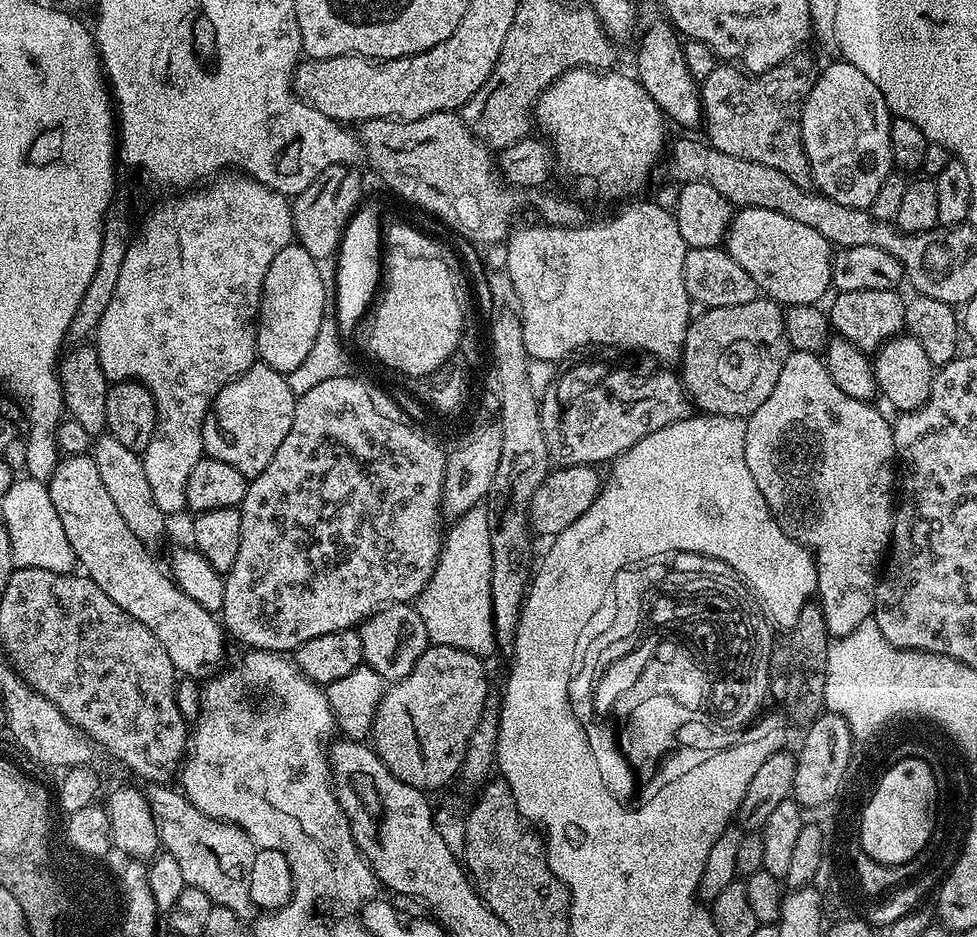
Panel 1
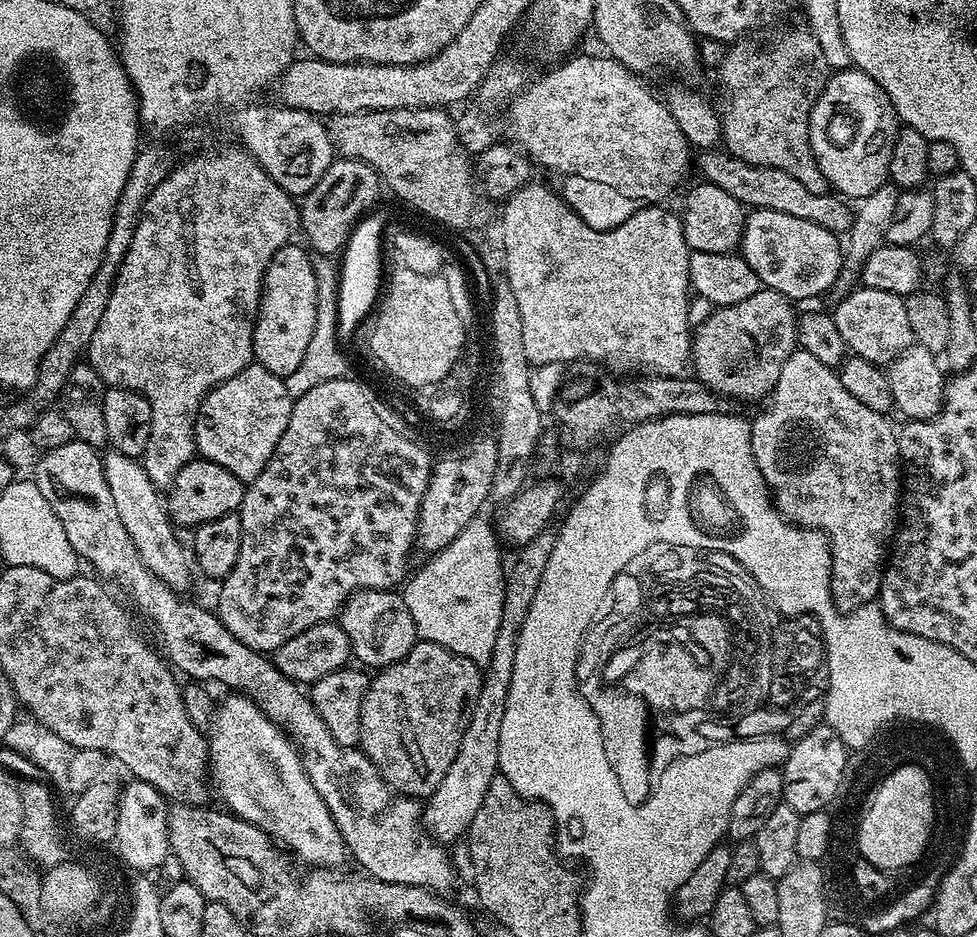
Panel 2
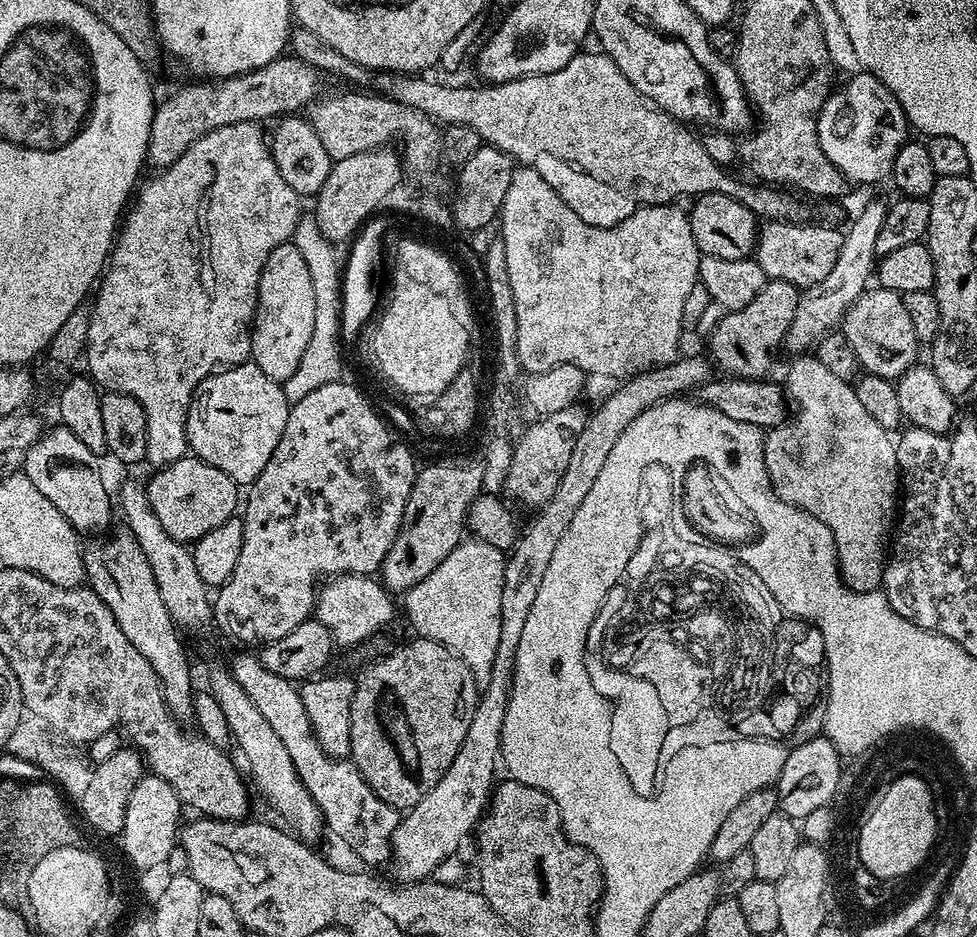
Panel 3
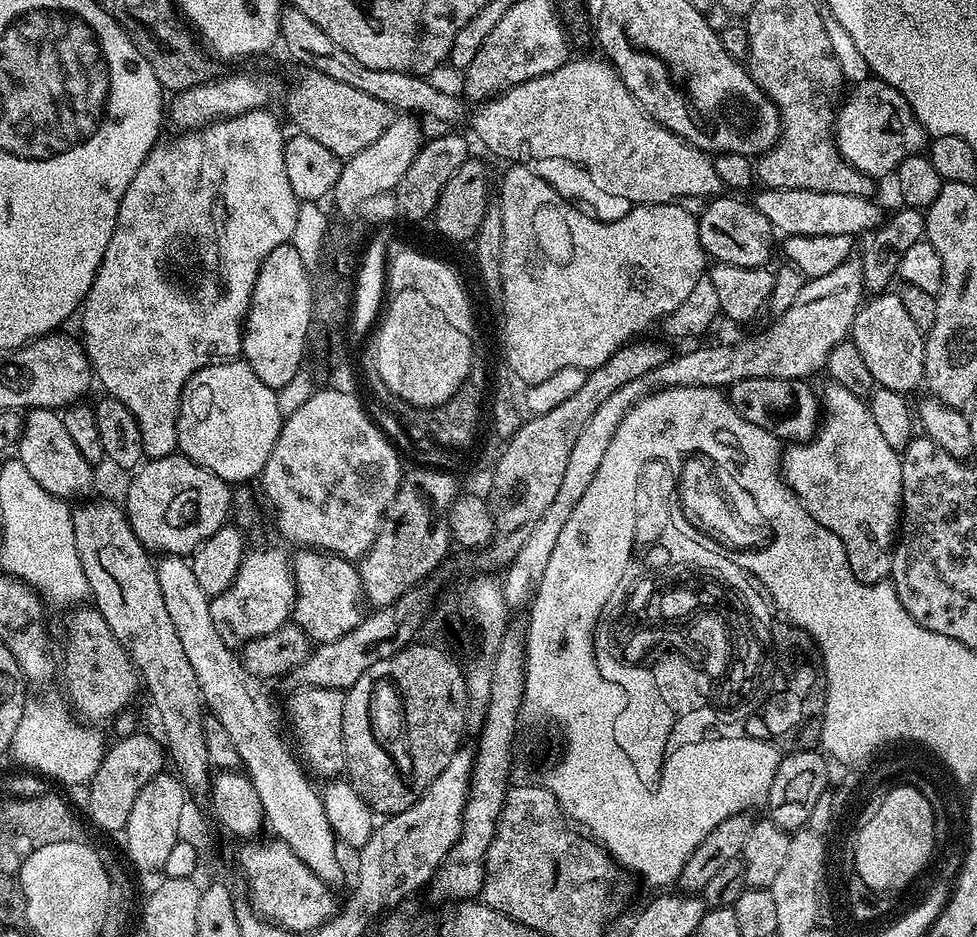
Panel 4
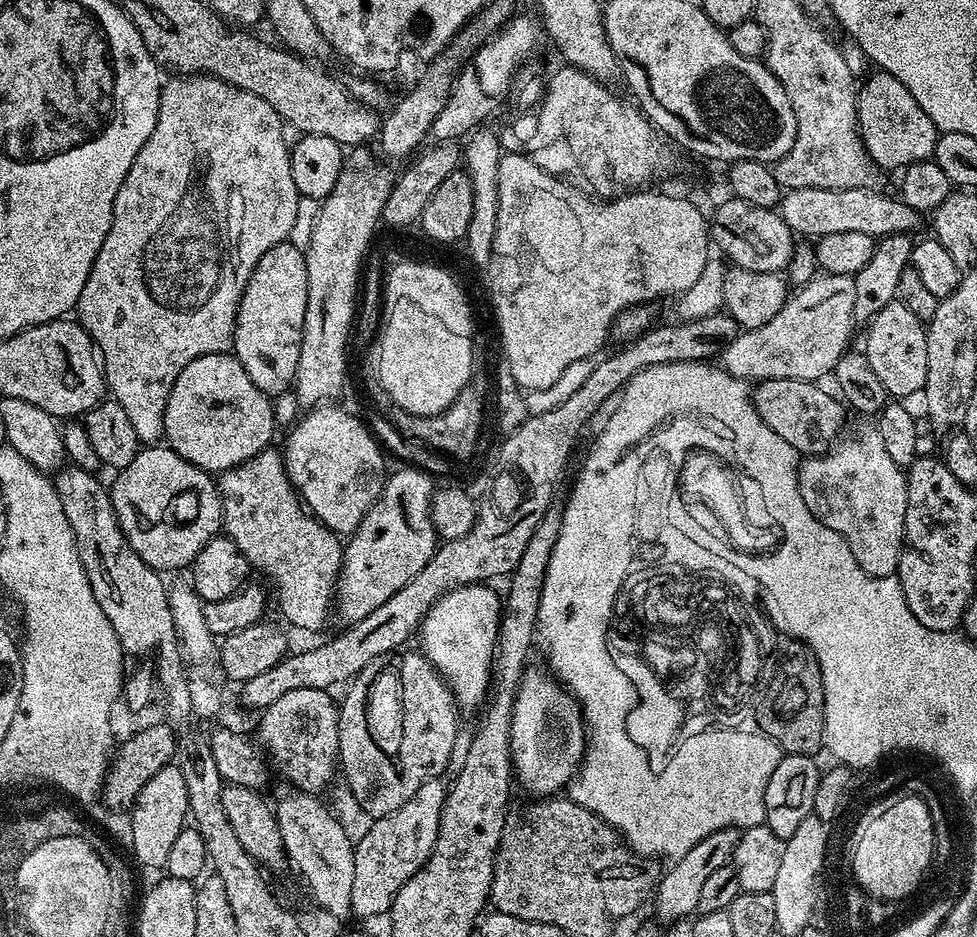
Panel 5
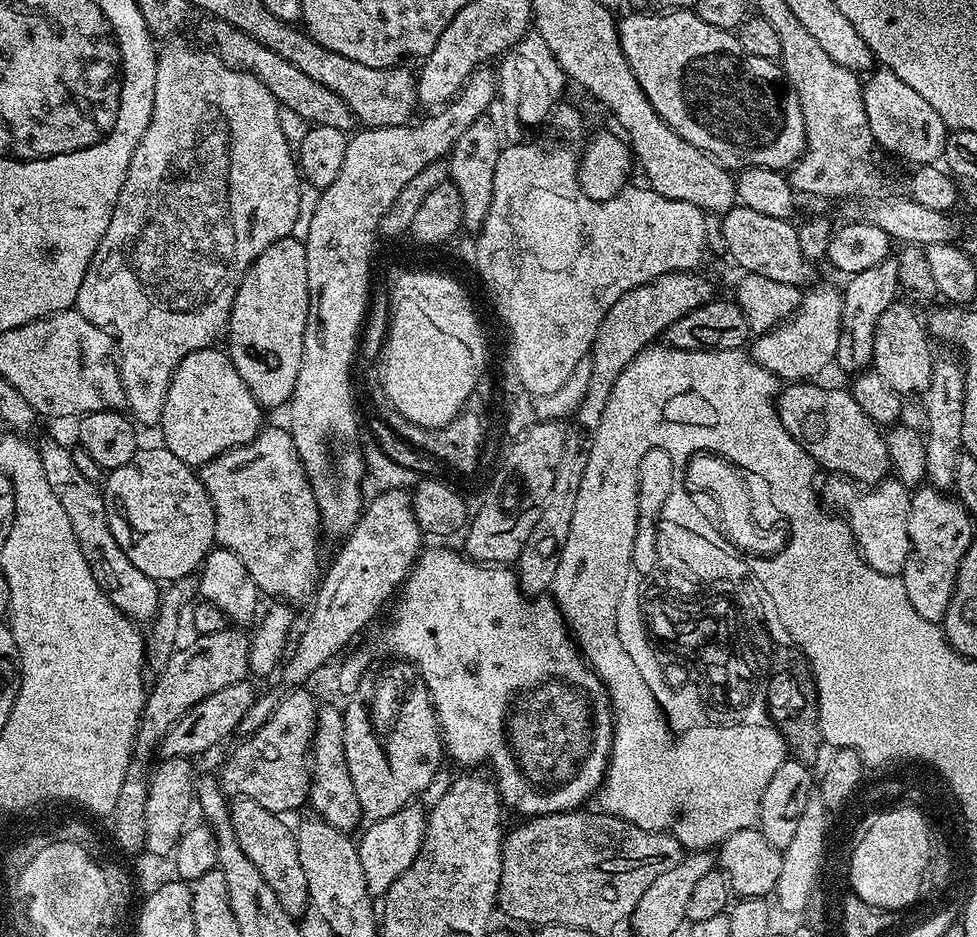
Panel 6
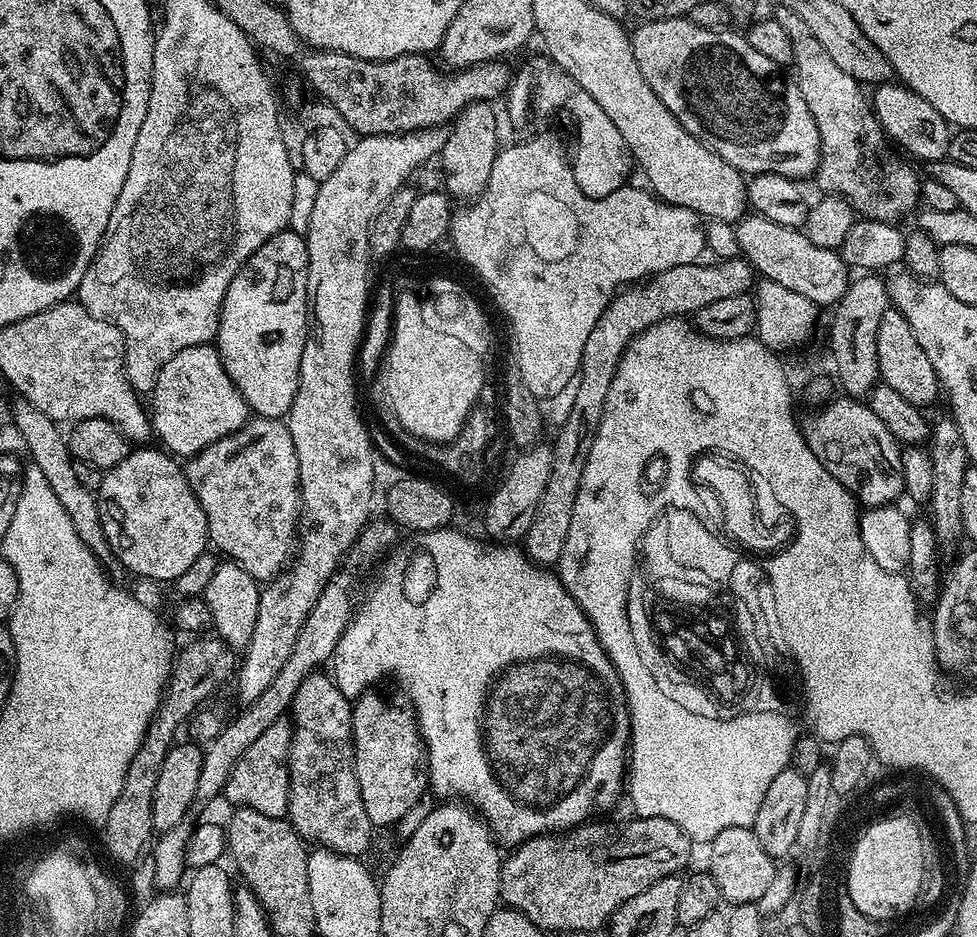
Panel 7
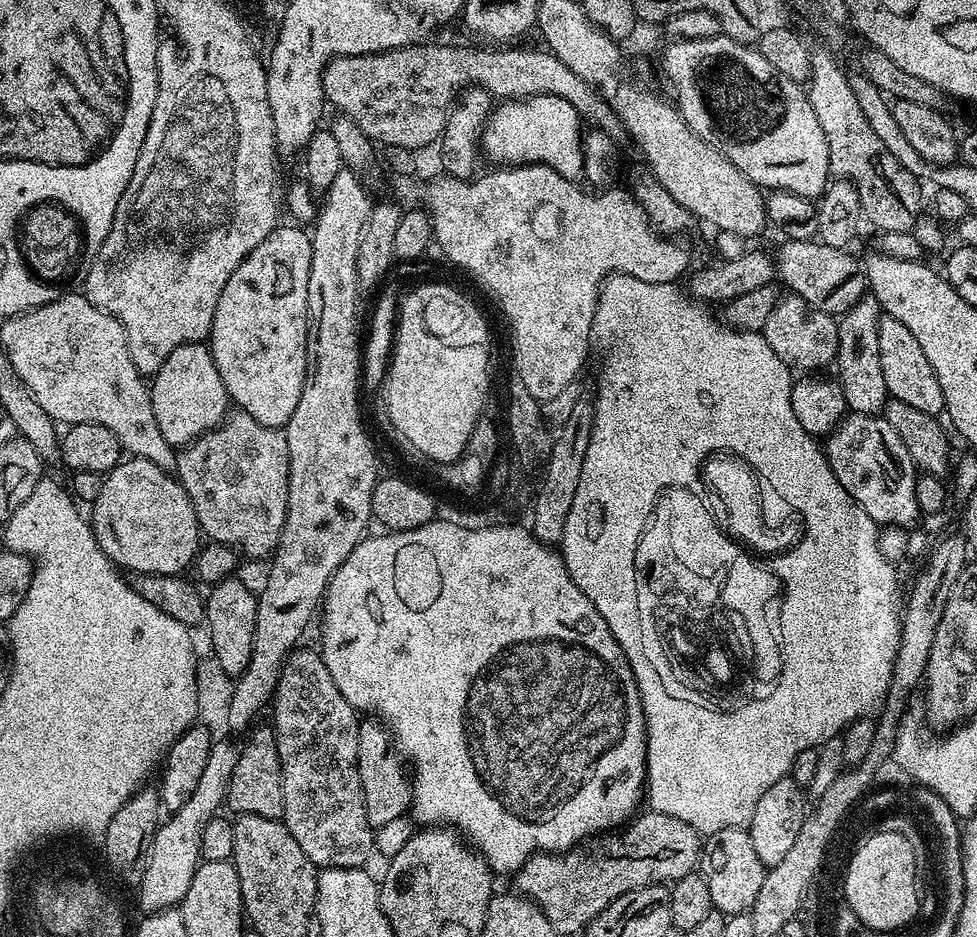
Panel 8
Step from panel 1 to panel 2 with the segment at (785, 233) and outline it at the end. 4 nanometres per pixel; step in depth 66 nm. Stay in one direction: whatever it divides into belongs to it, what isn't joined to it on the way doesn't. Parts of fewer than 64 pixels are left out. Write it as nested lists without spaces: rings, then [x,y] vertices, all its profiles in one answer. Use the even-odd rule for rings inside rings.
[[[758,208],[745,215],[744,233],[740,239],[738,252],[750,266],[750,270],[754,270],[763,287],[782,294],[793,302],[808,300],[811,296],[820,296],[827,288],[831,289],[844,266],[842,240],[837,233],[804,218],[794,218],[794,214],[782,214],[769,208]]]

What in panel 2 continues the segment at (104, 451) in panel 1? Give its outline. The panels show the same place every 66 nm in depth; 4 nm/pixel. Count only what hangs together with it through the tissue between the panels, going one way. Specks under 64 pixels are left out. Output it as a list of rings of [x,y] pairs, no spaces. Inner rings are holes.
[[[115,450],[109,451],[107,455],[103,457],[106,486],[110,486],[118,518],[122,518],[126,534],[130,534],[130,542],[134,542],[142,562],[146,562],[148,569],[163,584],[176,593],[187,593],[185,591],[192,584],[192,575],[197,575],[198,572],[196,556],[185,541],[183,544],[176,537],[177,529],[172,517],[168,515],[161,489],[157,488],[154,482],[150,482],[150,474],[146,474],[143,463],[137,457],[127,456]]]

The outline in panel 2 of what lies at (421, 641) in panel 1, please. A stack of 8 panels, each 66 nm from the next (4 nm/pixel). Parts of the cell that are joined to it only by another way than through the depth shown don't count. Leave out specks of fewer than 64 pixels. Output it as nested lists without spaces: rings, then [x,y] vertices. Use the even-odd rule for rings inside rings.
[[[365,588],[362,592],[352,593],[338,613],[338,623],[342,630],[346,630],[346,638],[350,638],[352,656],[360,659],[361,665],[369,664],[364,666],[372,670],[397,664],[406,654],[410,654],[418,639],[404,597],[396,590]]]

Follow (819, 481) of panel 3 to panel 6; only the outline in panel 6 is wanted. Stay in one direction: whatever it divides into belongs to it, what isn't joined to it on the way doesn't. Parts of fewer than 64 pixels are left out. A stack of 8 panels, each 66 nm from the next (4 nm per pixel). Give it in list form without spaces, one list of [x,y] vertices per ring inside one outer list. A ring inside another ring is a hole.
[[[885,478],[863,490],[848,482],[841,484],[844,485],[840,488],[840,497],[837,498],[836,504],[852,528],[852,536],[856,539],[860,555],[871,568],[878,570],[878,574],[900,576],[912,549],[908,533],[909,489],[905,488],[901,480],[895,478]]]

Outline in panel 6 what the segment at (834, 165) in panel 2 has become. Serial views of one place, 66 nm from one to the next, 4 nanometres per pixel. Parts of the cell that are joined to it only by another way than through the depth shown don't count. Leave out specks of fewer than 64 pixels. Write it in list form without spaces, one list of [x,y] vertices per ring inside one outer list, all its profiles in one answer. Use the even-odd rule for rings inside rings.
[[[877,67],[867,79],[862,84],[866,122],[870,122],[870,134],[874,134],[878,147],[889,157],[909,160],[912,166],[936,164],[943,154],[946,135],[946,126],[942,118],[938,118],[938,110],[888,68]]]

